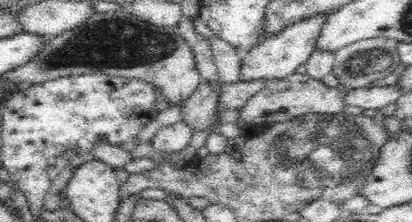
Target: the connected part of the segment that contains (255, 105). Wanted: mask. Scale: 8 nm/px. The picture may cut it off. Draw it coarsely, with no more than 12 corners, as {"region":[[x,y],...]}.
{"region":[[291,73],[272,80],[240,107],[250,133],[269,113],[344,117],[340,84]]}

